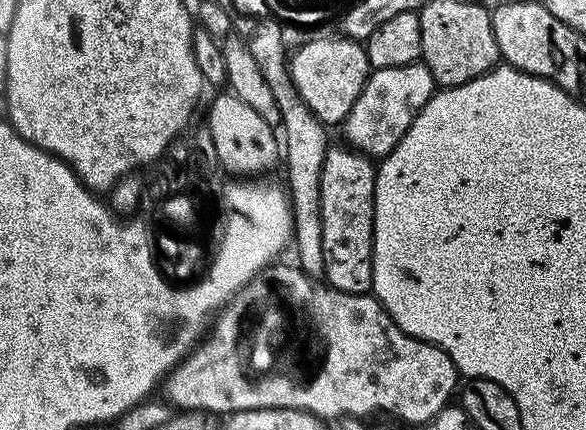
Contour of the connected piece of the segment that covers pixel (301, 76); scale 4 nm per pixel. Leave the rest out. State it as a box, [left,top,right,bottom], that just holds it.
[288,34,371,126]

